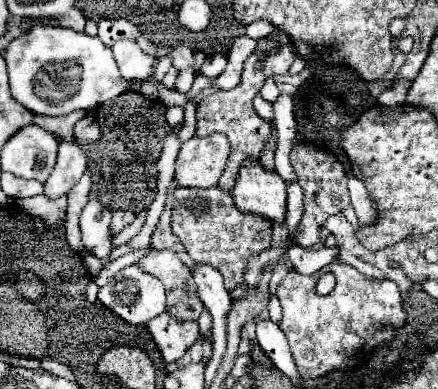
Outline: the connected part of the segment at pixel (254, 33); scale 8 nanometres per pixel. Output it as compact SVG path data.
M253 22L247 26L247 36L253 40L259 40L263 36L267 36L271 32L271 28L267 26L267 22Z

